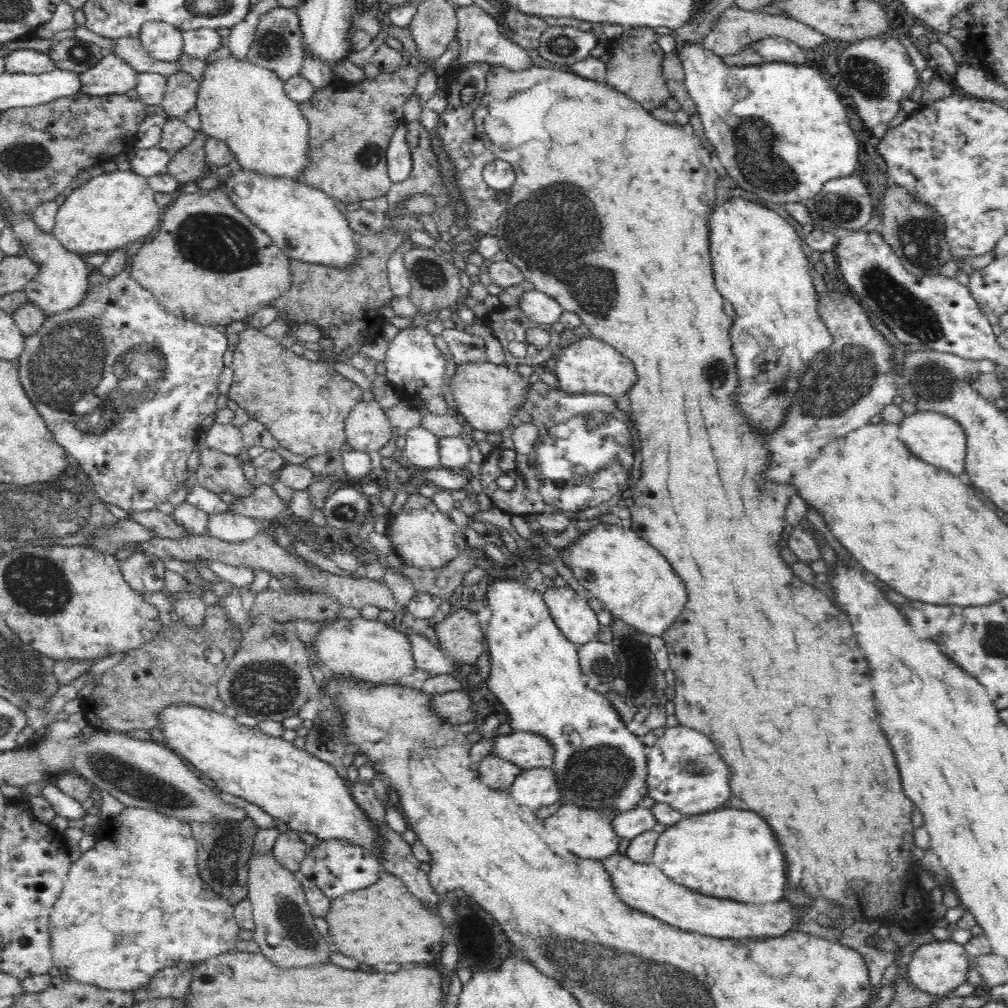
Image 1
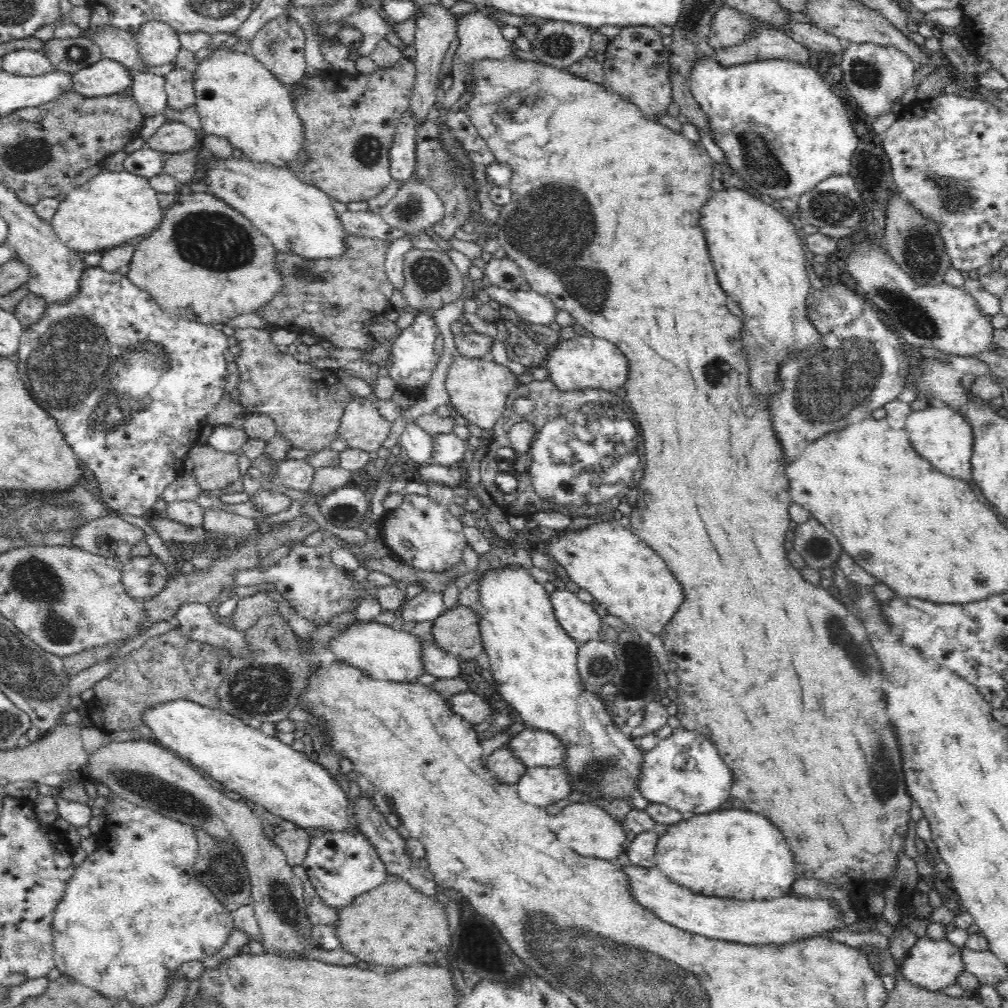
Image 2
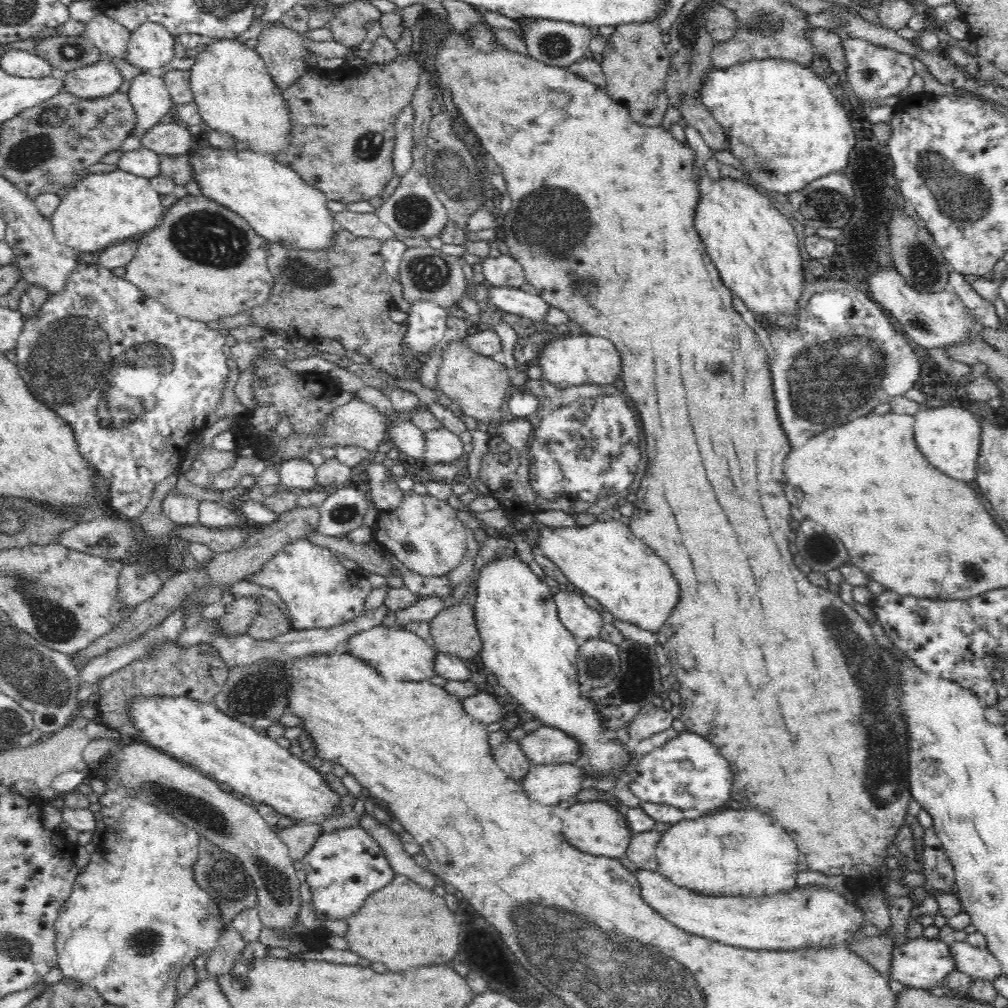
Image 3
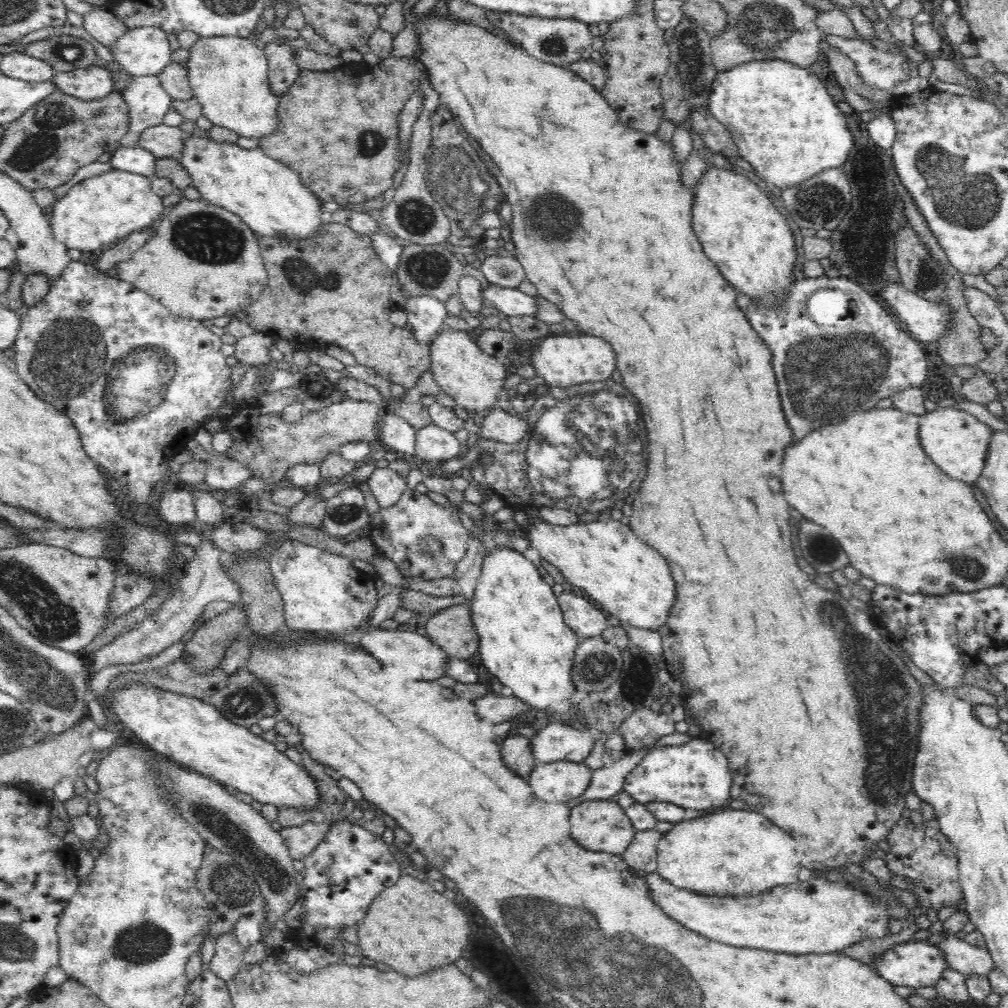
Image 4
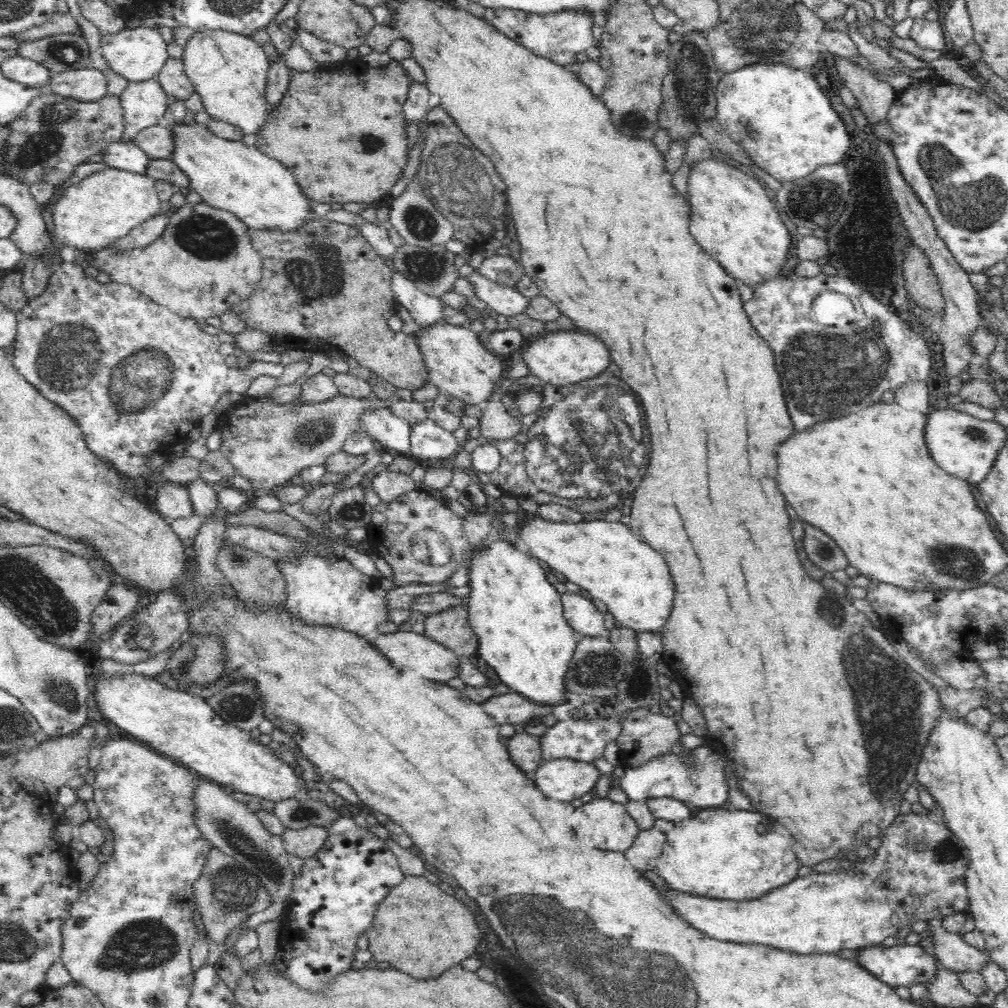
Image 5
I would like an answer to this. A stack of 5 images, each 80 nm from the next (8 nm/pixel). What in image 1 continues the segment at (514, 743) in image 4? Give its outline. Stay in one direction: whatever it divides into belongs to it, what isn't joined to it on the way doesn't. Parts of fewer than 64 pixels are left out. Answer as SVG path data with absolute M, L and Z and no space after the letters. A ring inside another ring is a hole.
M489 754L476 764L476 771L482 784L486 784L492 790L509 790L514 784L515 778L523 771L523 768Z

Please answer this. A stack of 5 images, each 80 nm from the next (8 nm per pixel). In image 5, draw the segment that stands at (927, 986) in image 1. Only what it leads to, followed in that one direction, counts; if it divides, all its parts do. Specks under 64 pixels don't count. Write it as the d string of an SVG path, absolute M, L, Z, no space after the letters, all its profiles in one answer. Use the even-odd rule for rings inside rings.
M880 944L874 947L866 947L858 952L856 961L858 961L858 964L862 965L864 969L876 976L876 978L893 987L910 987L915 984L924 985L926 982L932 982L932 980L936 978L936 970L940 967L936 964L934 953L930 954L930 952L926 952L919 944L894 945L891 947Z

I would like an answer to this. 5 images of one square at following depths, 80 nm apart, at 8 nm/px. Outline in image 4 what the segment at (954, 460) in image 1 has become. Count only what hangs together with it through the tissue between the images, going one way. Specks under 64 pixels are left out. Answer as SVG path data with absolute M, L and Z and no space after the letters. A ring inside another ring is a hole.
M937 407L919 415L919 418L919 437L924 453L948 476L967 483L976 482L984 470L991 434L995 431L972 414L953 407Z

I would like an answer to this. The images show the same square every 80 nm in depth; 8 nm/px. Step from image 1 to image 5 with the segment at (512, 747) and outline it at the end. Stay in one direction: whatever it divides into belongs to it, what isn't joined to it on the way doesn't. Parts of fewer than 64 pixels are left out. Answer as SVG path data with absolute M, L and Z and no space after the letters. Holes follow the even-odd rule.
M561 716L561 720L552 727L548 727L545 733L539 737L541 758L544 761L572 759L592 763L597 758L603 757L604 749L609 742L616 741L620 736L623 720L624 718L574 720Z

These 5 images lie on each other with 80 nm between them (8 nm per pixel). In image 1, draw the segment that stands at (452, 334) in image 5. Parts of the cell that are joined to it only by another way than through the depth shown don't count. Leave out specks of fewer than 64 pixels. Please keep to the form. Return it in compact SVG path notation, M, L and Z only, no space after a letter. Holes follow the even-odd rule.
M489 361L464 362L458 366L458 372L449 381L450 392L457 402L457 411L466 418L473 430L482 432L504 432L516 410L524 406L528 394L528 382L525 382L516 370L508 364L499 365Z

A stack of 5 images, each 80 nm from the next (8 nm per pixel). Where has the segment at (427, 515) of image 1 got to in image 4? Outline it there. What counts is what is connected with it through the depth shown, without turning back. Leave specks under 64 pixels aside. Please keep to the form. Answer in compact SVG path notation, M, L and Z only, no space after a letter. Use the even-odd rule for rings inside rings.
M408 487L400 500L390 508L380 508L373 514L369 526L376 528L375 545L379 554L395 563L406 576L420 576L424 580L453 577L456 566L468 550L468 531L464 529L455 506L439 500L429 493L420 493ZM422 538L435 538L441 544L442 559L430 559L420 550Z

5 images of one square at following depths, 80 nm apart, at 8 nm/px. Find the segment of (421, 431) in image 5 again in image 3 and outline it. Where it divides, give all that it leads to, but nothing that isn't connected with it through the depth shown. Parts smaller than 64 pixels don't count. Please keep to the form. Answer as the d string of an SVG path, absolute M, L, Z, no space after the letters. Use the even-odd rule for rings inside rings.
M445 427L424 432L424 437L424 461L430 465L457 462L464 454L462 440Z

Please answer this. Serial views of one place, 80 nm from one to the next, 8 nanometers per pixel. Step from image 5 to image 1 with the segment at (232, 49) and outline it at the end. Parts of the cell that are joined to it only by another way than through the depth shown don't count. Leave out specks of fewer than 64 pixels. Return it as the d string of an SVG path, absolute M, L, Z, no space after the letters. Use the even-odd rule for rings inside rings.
M228 56L207 64L195 106L201 117L200 130L209 137L223 140L244 170L255 170L264 176L298 178L310 166L309 124L299 103L286 96L284 84L274 71L252 64L247 58L236 60Z

